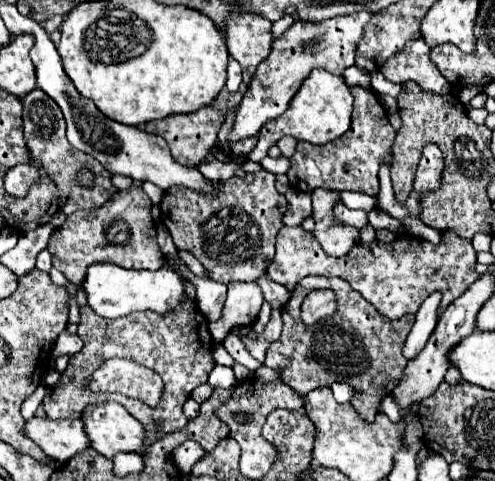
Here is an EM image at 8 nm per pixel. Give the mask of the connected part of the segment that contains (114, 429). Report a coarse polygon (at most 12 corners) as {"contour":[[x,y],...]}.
{"contour":[[117,402],[91,404],[89,446],[113,458],[141,452],[145,428]]}

